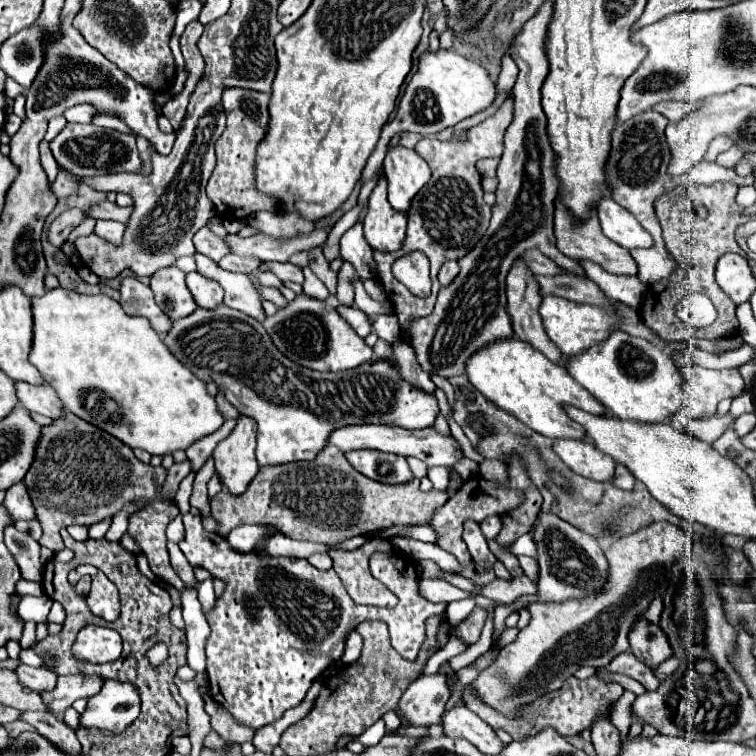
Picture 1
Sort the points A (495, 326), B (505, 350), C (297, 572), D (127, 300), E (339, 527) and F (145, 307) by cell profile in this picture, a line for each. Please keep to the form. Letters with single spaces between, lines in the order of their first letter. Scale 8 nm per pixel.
A
B
C
D F
E

